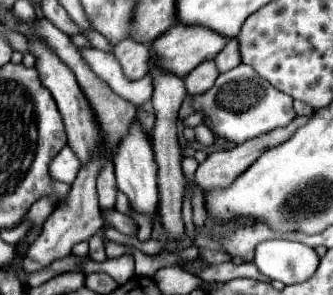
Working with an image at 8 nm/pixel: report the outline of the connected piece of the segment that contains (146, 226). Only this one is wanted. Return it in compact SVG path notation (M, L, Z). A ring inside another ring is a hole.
M130 209L130 215L136 219L136 223L140 225L140 235L136 236L139 241L145 242L150 239L152 233L152 222L146 215L136 213L134 209Z

